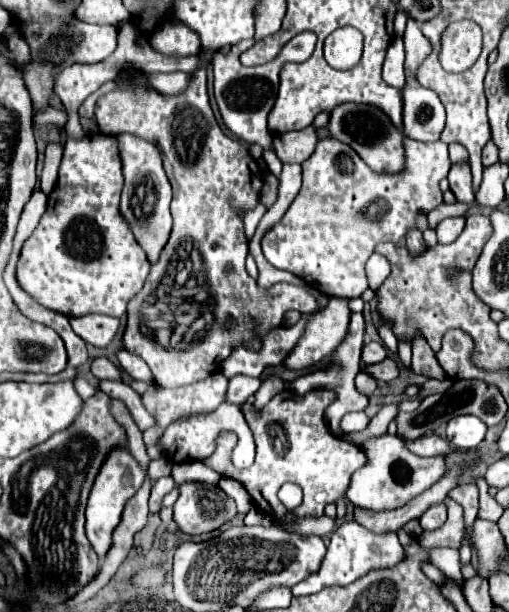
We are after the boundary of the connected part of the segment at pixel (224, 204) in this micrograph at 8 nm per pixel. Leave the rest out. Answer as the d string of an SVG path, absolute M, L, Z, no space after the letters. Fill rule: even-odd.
M197 70L193 74L187 92L181 96L149 92L141 80L129 80L119 86L133 86L135 94L117 90L99 98L95 110L99 130L113 136L133 134L155 144L161 152L163 168L173 186L173 232L159 262L151 266L145 288L129 302L123 344L129 352L135 352L149 364L157 386L177 388L179 384L195 384L207 376L213 376L219 370L217 366L231 354L235 344L247 344L251 338L265 334L267 328L279 326L287 310L311 314L319 308L319 302L305 286L277 284L269 292L263 292L245 270L247 238L243 234L243 224L237 216L237 210L259 202L263 174L257 170L259 164L251 158L247 146L235 142L233 138L225 138L225 132L219 128L207 96L205 70ZM225 178L227 184L217 184ZM225 264L233 264L233 278L223 274ZM165 278L173 278L175 284L177 278L199 278L197 284L201 284L213 300L215 318L211 328L185 350L181 350L181 340L177 340L179 346L157 344L157 336L145 334L139 324L141 304L155 292L159 284L165 282Z

